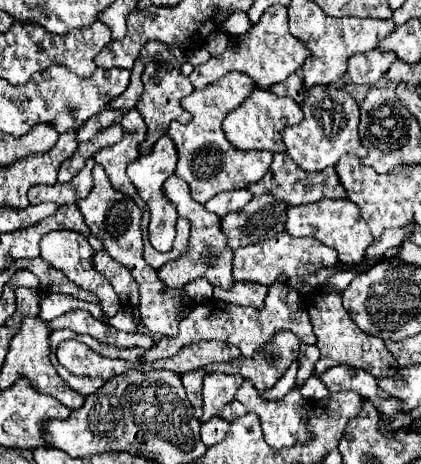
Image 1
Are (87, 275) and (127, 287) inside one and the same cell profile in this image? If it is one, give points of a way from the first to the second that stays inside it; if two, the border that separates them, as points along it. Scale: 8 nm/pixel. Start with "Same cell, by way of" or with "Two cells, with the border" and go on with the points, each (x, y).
Two cells, with the border (96, 252), (93, 258), (95, 268), (97, 272), (100, 272), (109, 280), (117, 296), (120, 298), (122, 307)

